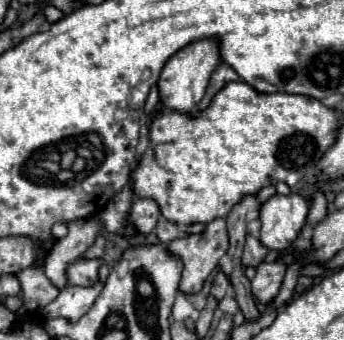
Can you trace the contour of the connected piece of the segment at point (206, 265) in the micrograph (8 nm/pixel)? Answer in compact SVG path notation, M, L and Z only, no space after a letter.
M215 219L207 225L203 235L189 235L175 239L167 251L183 261L183 275L179 283L181 293L199 293L209 273L217 267L219 259L227 253L229 239L225 219Z

